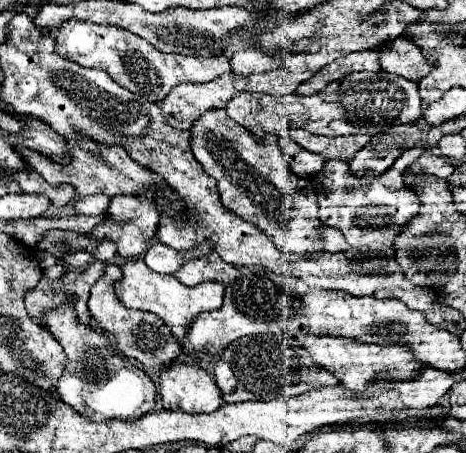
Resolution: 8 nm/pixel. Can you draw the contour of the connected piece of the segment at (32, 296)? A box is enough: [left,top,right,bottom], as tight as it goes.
[25,261,107,325]

